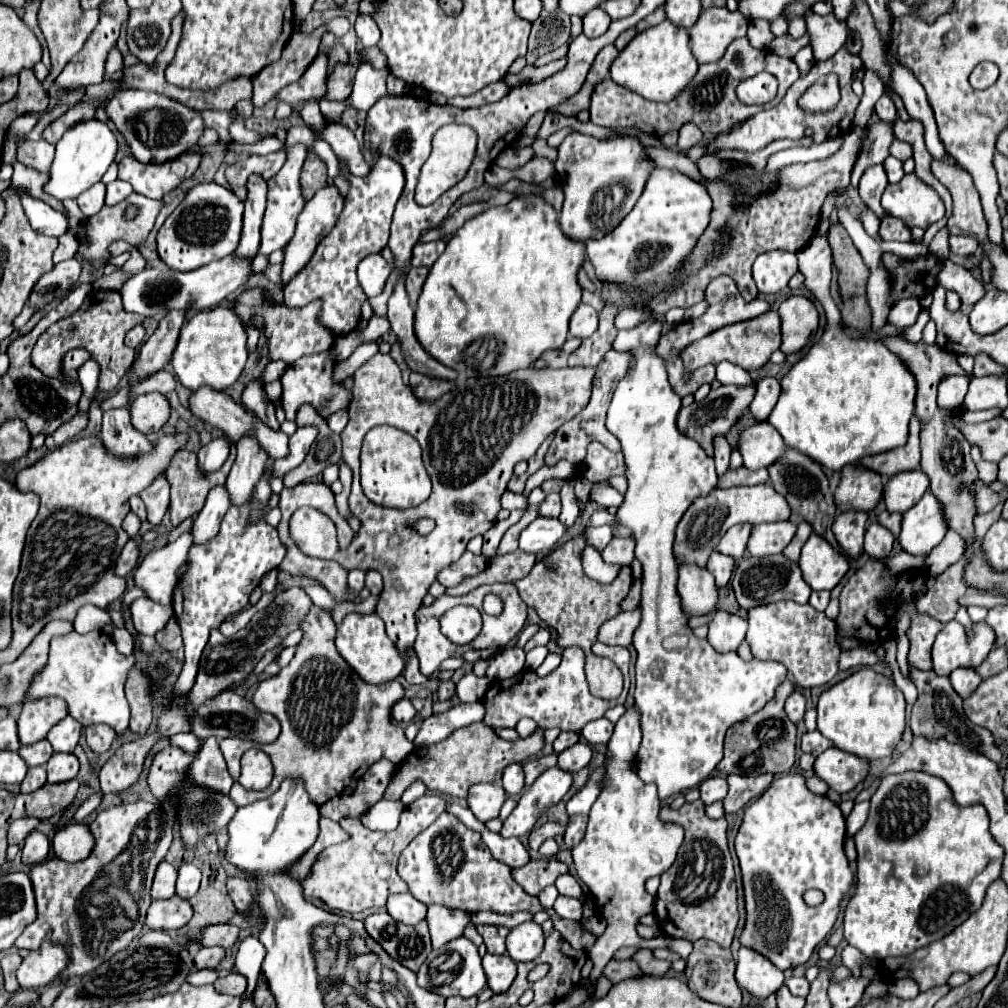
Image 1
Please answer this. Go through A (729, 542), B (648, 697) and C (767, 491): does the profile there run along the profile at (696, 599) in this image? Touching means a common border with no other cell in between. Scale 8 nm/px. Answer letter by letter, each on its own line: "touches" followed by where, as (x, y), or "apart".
A: apart
B: touches (677, 593)
C: touches (692, 563)

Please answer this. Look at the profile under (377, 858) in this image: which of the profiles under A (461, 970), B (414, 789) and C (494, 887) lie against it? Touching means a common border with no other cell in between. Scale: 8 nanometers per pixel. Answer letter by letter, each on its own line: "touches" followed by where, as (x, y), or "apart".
A: apart
B: touches (417, 798)
C: touches (411, 842)

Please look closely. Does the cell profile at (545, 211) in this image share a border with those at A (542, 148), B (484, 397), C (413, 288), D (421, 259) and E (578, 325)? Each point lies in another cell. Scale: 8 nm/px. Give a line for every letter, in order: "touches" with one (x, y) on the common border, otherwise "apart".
A: apart
B: touches (499, 375)
C: touches (421, 288)
D: touches (439, 256)
E: touches (570, 318)

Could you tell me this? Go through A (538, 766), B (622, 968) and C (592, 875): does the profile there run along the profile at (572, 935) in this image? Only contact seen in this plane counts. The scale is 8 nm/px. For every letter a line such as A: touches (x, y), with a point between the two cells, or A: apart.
A: apart
B: apart
C: touches (592, 945)

